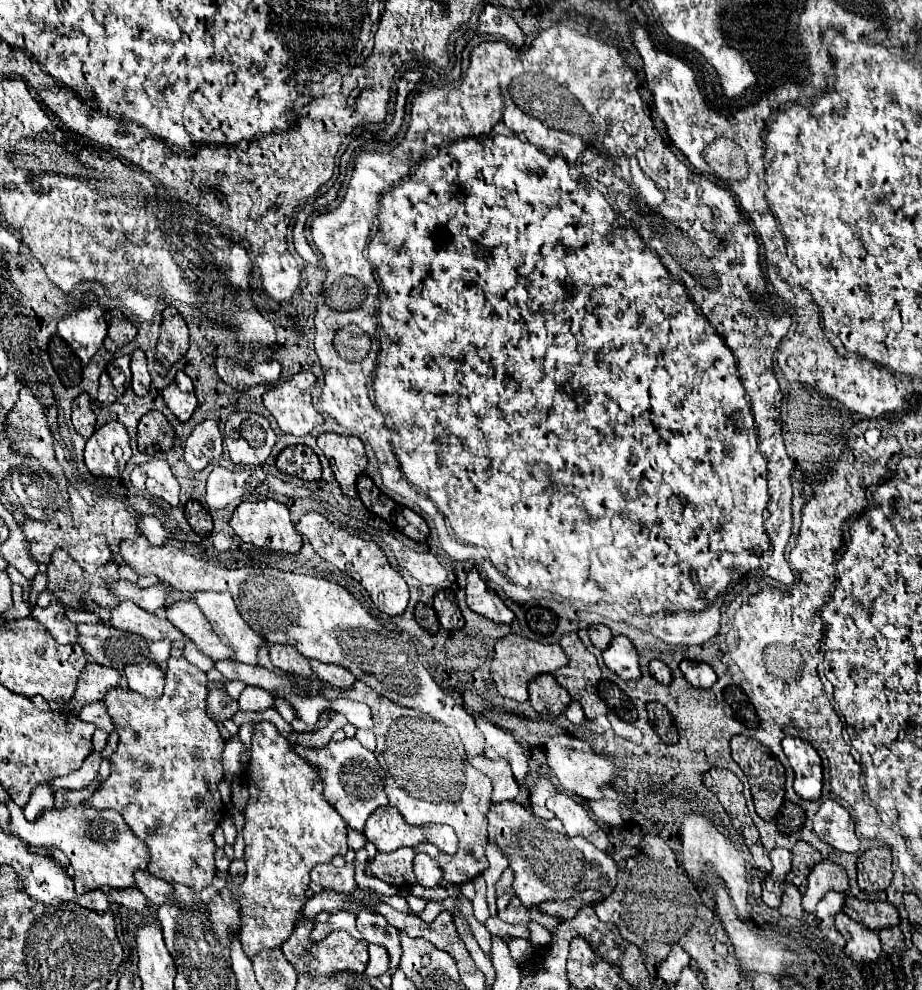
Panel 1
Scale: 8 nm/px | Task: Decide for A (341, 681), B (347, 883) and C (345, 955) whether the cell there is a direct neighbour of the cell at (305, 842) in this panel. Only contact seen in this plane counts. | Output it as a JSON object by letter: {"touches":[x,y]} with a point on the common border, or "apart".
{"A":"apart","B":{"touches":[314,866]},"C":{"touches":[291,933]}}

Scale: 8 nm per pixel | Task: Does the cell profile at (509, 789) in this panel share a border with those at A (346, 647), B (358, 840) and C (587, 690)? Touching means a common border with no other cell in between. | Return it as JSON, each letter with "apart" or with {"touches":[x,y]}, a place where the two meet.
{"A":{"touches":[476,756]},"B":"apart","C":"apart"}

